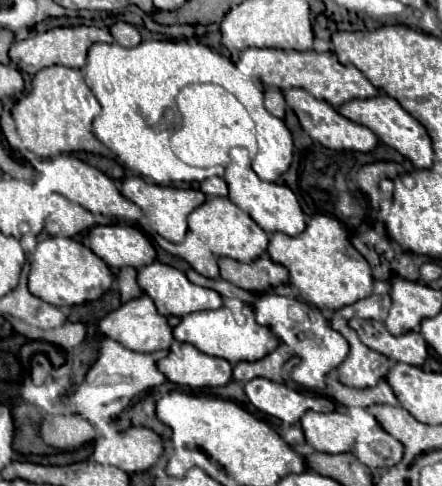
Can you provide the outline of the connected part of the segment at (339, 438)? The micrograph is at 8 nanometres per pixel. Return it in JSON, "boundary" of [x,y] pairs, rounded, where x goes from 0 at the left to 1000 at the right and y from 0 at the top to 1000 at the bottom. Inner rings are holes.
{"boundary":[[[688,850],[679,879],[688,887],[692,912],[724,932],[787,932],[801,924],[805,887],[783,850]],[[801,887],[801,899],[796,899]]]}

